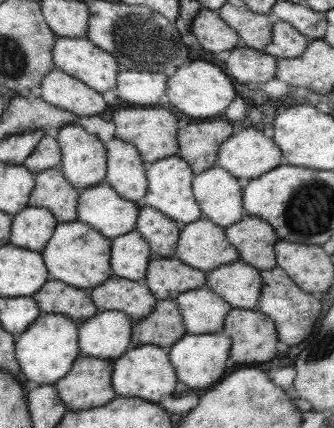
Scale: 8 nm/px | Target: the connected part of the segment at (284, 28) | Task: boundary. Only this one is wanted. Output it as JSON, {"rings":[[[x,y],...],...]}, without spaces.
{"rings":[[[274,19],[270,42],[261,51],[276,59],[294,59],[306,50],[308,43],[307,38],[290,24]]]}

